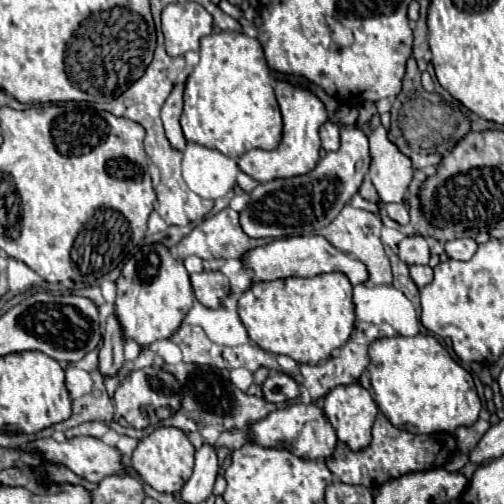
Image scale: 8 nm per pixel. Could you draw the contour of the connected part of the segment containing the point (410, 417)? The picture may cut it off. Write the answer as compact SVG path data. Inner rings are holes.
M432 335L376 339L370 349L372 397L386 419L410 433L454 433L462 425L472 425L482 409L472 375L462 369Z

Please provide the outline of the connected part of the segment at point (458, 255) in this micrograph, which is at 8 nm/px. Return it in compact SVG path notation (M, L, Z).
M452 239L444 243L444 251L450 259L458 259L458 261L468 261L474 253L476 253L478 245L474 239Z

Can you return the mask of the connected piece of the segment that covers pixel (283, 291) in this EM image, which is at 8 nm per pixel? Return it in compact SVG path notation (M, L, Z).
M344 273L254 283L238 299L238 315L250 339L264 351L282 353L298 363L316 365L328 359L332 349L342 347L354 329L352 285Z

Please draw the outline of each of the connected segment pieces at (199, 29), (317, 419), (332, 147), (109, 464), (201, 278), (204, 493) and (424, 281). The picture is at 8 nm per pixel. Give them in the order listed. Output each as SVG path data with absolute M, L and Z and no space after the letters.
M176 1L162 11L162 33L170 57L198 51L200 39L212 33L212 15L200 3Z
M316 401L310 403L292 403L288 407L272 411L264 421L256 421L250 427L250 439L264 447L282 447L302 459L328 459L336 447L336 431L332 429L330 421L324 417L322 407Z
M326 121L320 127L320 139L322 139L322 147L326 151L336 151L340 147L340 127L332 121Z
M74 437L74 439L68 439L64 443L58 443L54 439L38 439L38 441L30 443L30 449L32 451L42 451L46 461L56 463L56 465L66 465L78 477L84 477L92 483L98 483L108 475L134 473L134 469L130 465L126 465L122 453L116 447L110 447L110 445L106 445L106 443L102 443L100 439L94 439L94 437Z
M200 271L190 275L192 289L196 299L210 309L216 309L222 305L222 301L230 293L228 277L222 271Z
M204 443L200 449L196 449L194 473L182 487L182 499L186 503L202 503L212 493L218 471L220 465L216 457L216 447Z
M412 265L410 275L412 275L418 289L422 289L424 285L428 285L432 281L432 269L428 265Z

